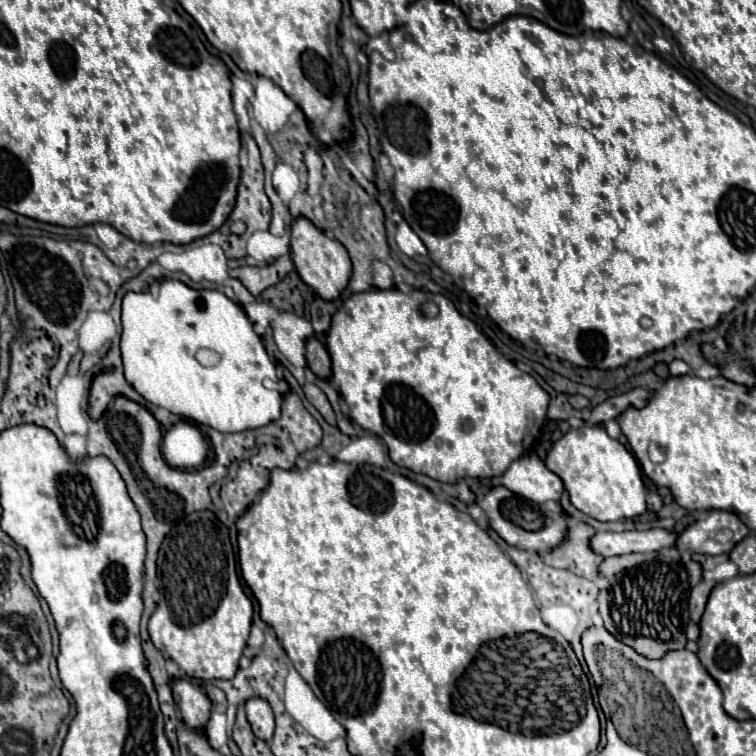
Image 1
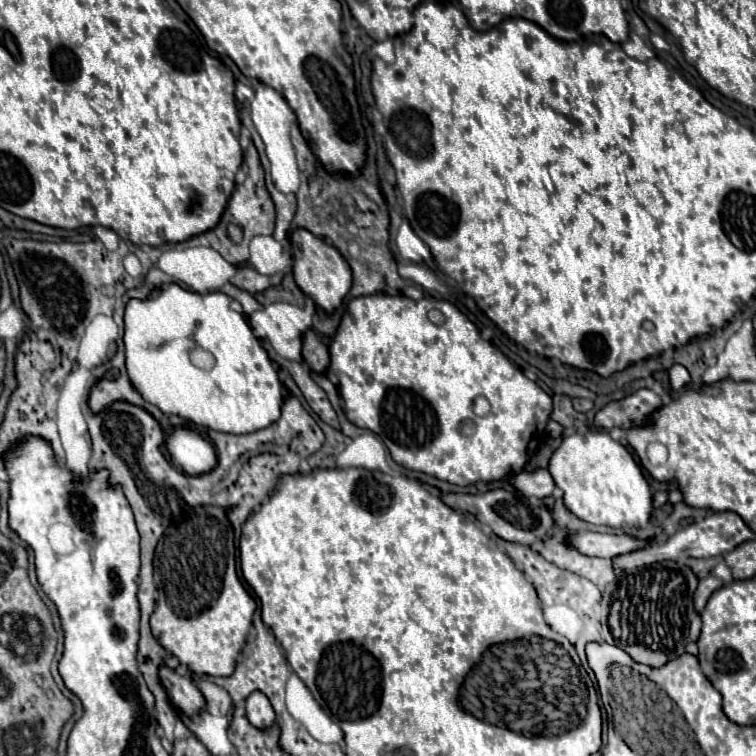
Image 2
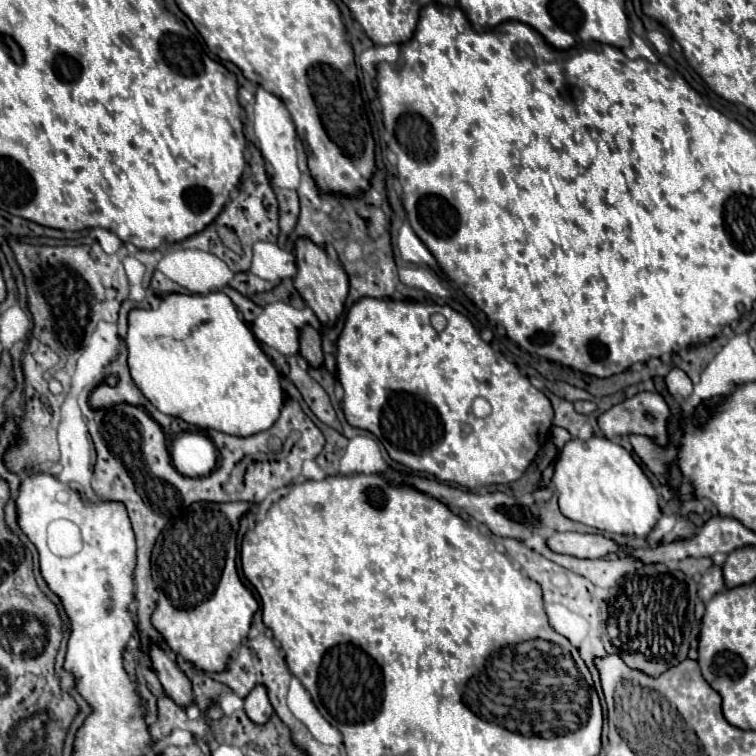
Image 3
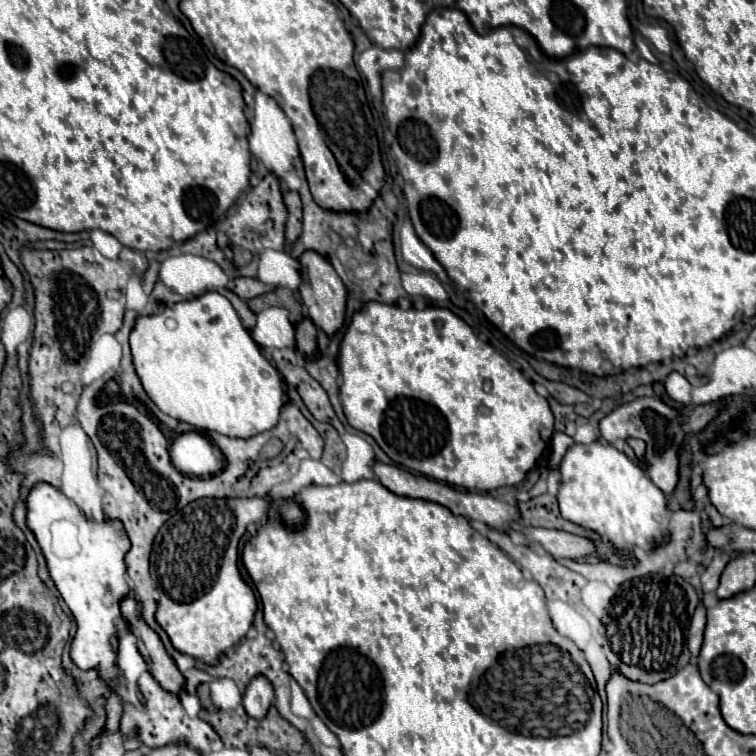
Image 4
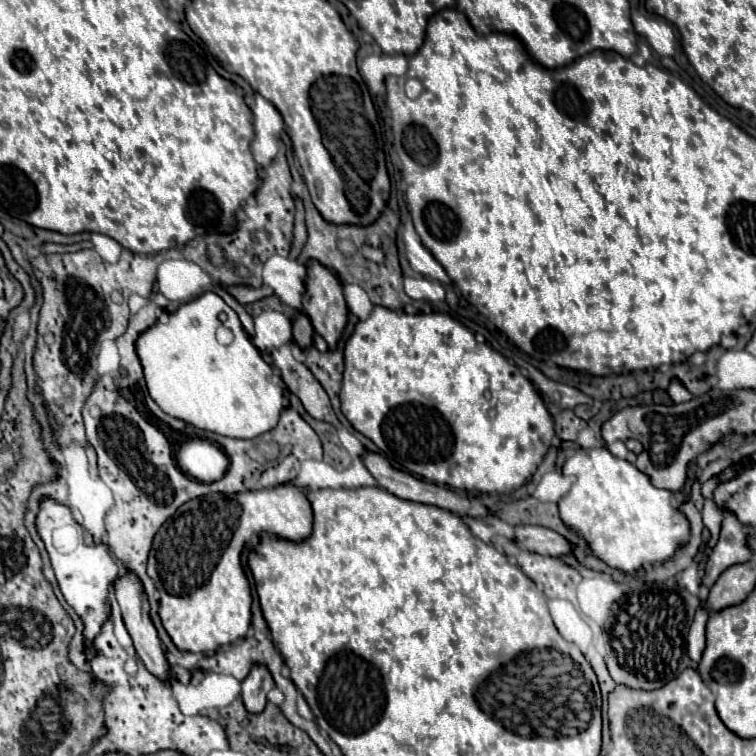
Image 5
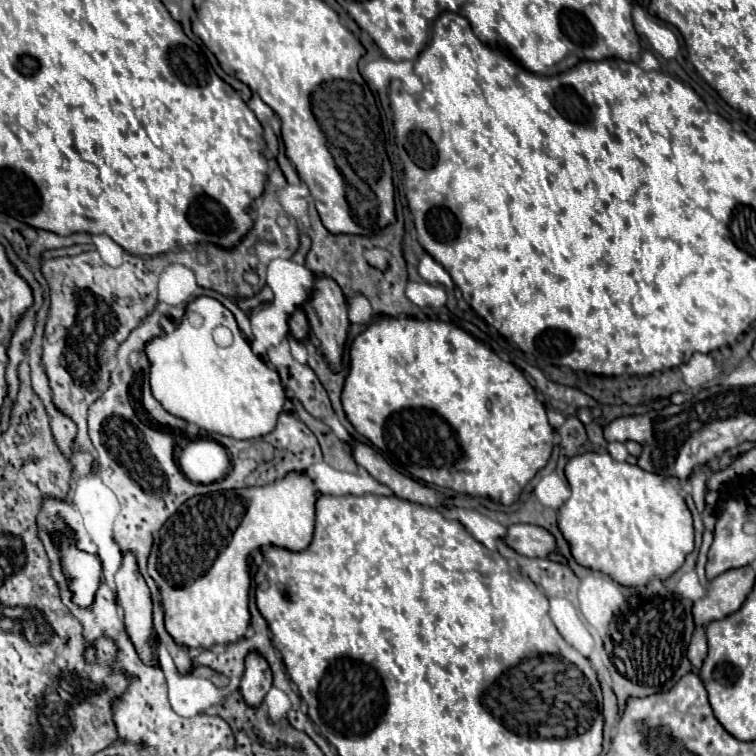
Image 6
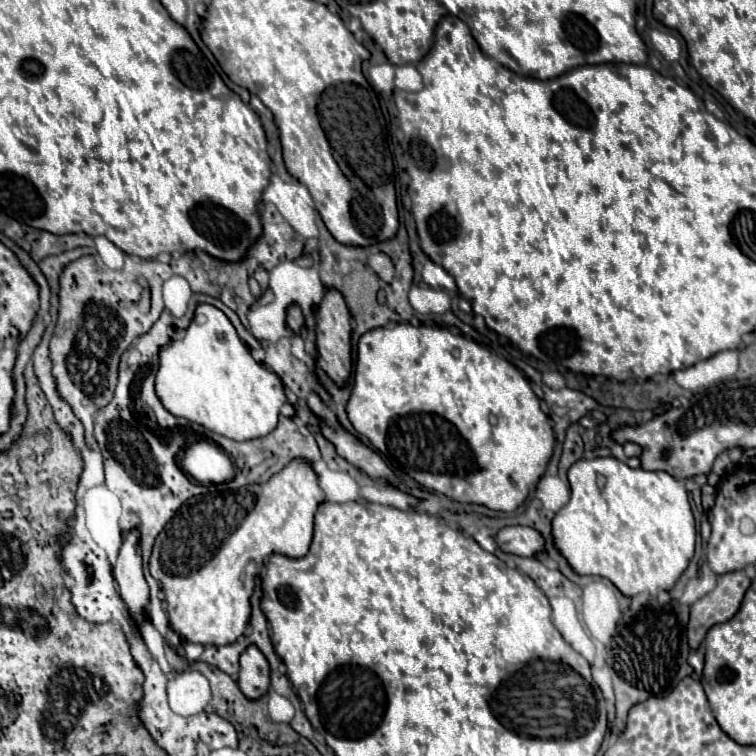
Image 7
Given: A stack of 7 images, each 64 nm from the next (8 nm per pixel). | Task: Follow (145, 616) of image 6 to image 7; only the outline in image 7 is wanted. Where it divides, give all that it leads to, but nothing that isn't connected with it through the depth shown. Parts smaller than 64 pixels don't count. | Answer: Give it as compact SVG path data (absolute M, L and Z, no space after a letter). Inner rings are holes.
M138 528L130 530L122 540L120 554L114 564L114 580L120 588L126 606L134 614L134 622L138 624L146 616L148 608L148 584L142 574L142 550Z

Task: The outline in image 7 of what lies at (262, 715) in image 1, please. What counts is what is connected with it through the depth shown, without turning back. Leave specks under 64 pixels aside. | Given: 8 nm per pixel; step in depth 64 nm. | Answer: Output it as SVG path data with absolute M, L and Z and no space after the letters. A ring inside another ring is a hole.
M250 644L240 654L240 672L238 672L238 686L248 698L262 696L270 686L270 668L264 654Z

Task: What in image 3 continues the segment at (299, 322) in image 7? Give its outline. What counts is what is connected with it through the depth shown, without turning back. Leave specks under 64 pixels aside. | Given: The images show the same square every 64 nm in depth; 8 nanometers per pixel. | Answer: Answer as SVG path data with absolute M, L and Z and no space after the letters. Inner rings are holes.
M310 324L302 326L302 330L300 330L300 354L310 366L314 366L314 368L322 366L320 334Z

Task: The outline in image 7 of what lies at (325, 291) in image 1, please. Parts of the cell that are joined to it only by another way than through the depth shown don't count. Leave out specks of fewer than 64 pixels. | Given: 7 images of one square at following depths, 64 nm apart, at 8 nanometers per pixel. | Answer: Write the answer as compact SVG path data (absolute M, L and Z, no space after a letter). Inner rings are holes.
M326 290L322 304L314 312L314 318L316 318L316 338L318 338L316 348L318 348L320 358L324 360L324 372L334 380L334 384L338 388L344 388L348 384L348 378L352 372L352 342L350 342L352 326L350 326L348 306L346 306L344 298L340 296L340 292Z

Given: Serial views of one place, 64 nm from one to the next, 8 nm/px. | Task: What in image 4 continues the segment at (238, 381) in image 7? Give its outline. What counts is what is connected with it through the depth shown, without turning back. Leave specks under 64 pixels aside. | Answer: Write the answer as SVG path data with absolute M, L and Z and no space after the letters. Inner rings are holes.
M206 292L198 298L178 302L174 308L164 308L162 314L138 318L130 334L130 348L146 394L164 414L230 438L252 438L276 426L284 404L282 378L262 356L258 344L250 338L236 310L222 294Z

